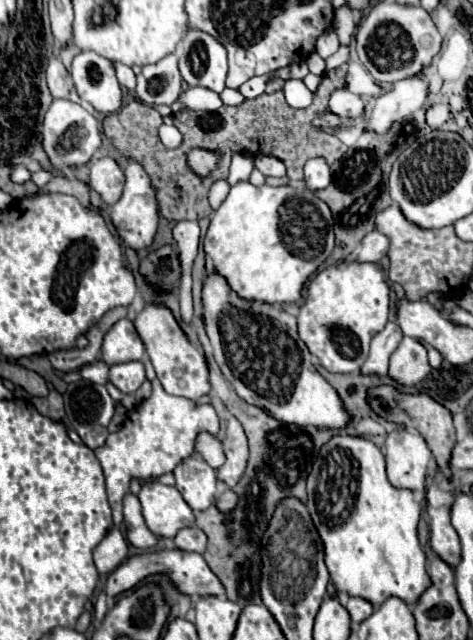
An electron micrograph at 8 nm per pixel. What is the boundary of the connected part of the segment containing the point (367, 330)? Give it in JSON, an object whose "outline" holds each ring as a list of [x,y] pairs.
{"outline":[[[376,263],[332,265],[308,285],[306,303],[298,313],[298,335],[330,373],[358,373],[366,361],[370,339],[388,323],[388,303],[390,287]]]}

